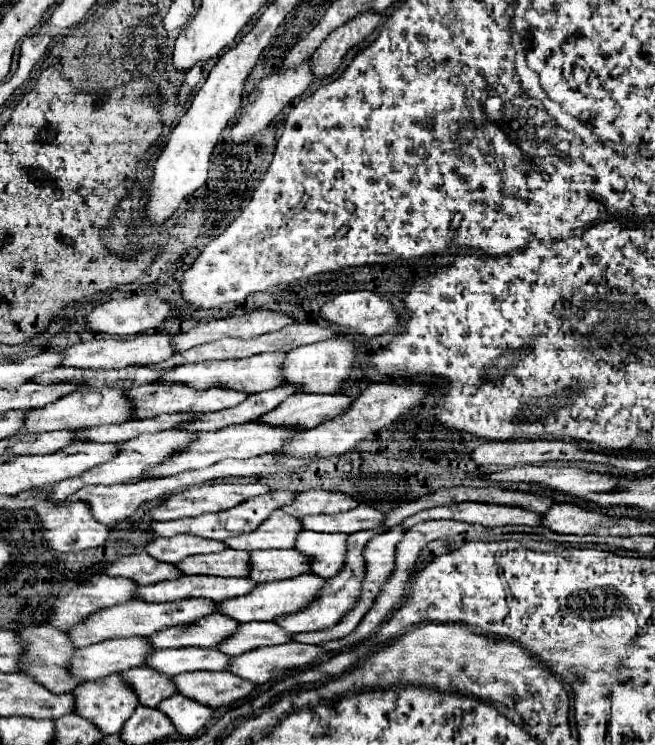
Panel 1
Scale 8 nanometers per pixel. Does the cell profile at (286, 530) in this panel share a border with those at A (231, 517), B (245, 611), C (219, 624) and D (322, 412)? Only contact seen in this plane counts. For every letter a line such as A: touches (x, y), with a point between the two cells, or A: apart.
A: touches (255, 528)
B: apart
C: apart
D: apart

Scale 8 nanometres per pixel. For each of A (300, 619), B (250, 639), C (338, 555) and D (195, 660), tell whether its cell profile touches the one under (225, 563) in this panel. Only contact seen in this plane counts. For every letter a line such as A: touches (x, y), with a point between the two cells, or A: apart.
A: apart
B: apart
C: apart
D: apart

